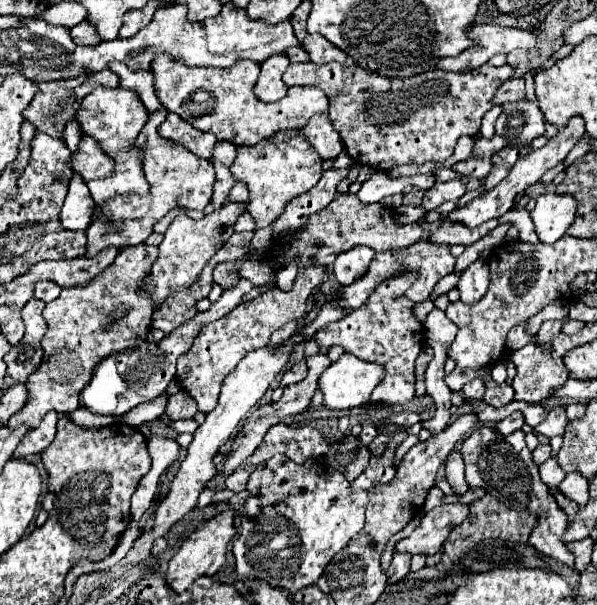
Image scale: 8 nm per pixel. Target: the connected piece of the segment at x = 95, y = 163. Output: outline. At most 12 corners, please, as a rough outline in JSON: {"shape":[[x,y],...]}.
{"shape":[[92,135],[70,159],[86,183],[114,173],[114,161]]}

